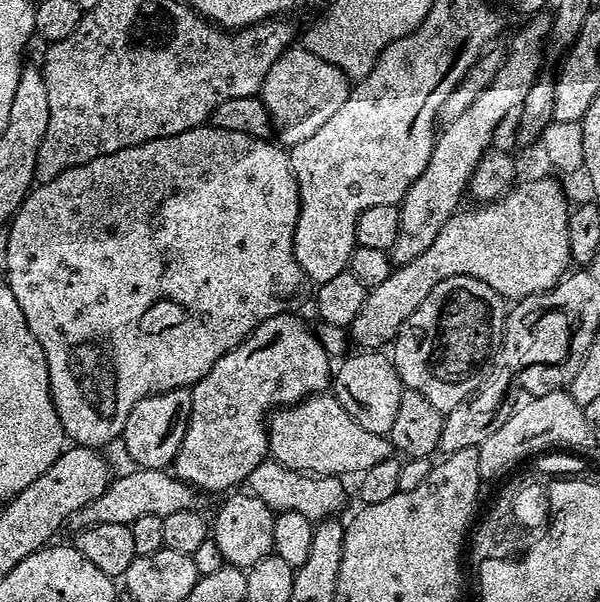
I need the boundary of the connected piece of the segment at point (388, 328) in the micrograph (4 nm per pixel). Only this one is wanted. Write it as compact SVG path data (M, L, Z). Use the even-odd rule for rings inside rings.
M554 178L519 181L501 198L479 205L475 214L463 209L452 215L448 224L440 228L440 236L432 240L432 244L423 254L416 256L416 260L408 264L391 269L388 280L384 280L384 284L373 287L367 293L364 308L360 308L360 316L356 316L356 320L348 327L349 337L355 343L358 341L362 345L359 347L362 348L389 347L400 332L404 320L408 320L408 316L412 316L412 312L416 312L416 308L424 304L428 292L432 292L436 284L452 276L478 278L484 284L488 284L488 288L495 290L503 300L521 300L529 294L542 294L545 290L551 290L556 283L562 281L572 266L568 244L568 220L572 206L571 203L566 203L566 194L557 182L559 179Z

